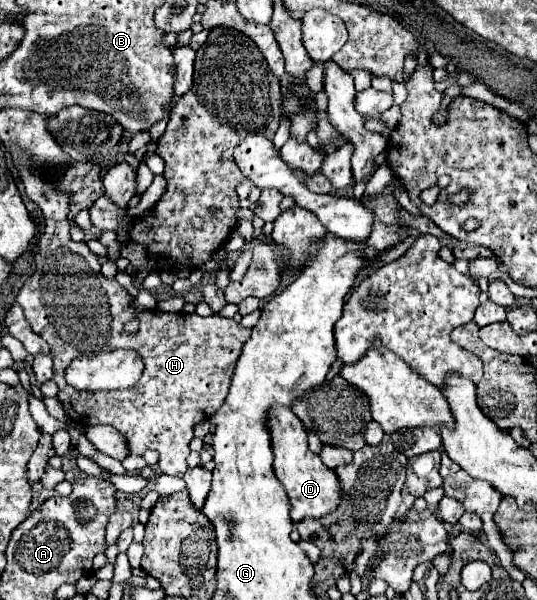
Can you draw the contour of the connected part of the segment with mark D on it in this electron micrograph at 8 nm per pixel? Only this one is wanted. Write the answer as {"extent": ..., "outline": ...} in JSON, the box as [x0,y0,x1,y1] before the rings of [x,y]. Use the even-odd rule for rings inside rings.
{"extent":[266,404,338,524],"outline":[[[274,404],[266,412],[266,426],[270,432],[272,452],[274,452],[274,474],[282,482],[288,502],[290,502],[290,518],[294,524],[306,516],[326,516],[338,506],[338,478],[336,472],[326,468],[320,460],[320,456],[312,454],[306,440],[306,430],[302,428],[302,422],[290,412],[288,406]]]}

